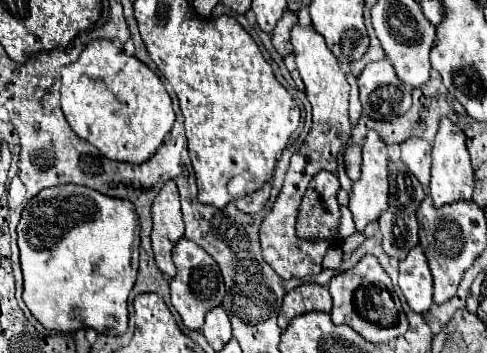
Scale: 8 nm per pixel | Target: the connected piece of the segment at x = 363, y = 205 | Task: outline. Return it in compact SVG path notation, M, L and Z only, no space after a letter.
M369 130L363 142L361 178L353 182L349 208L359 232L375 220L373 208L387 208L389 198L389 150L375 130Z

